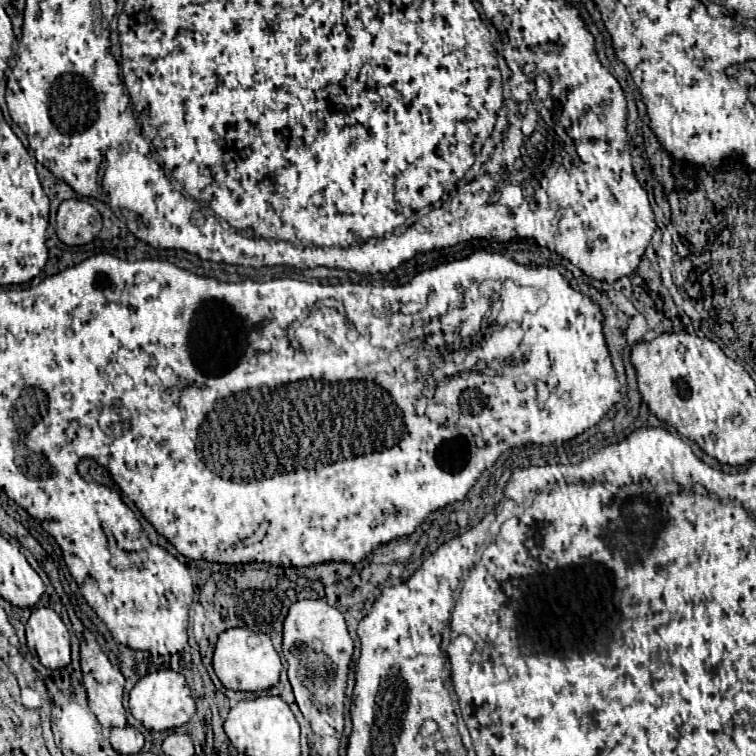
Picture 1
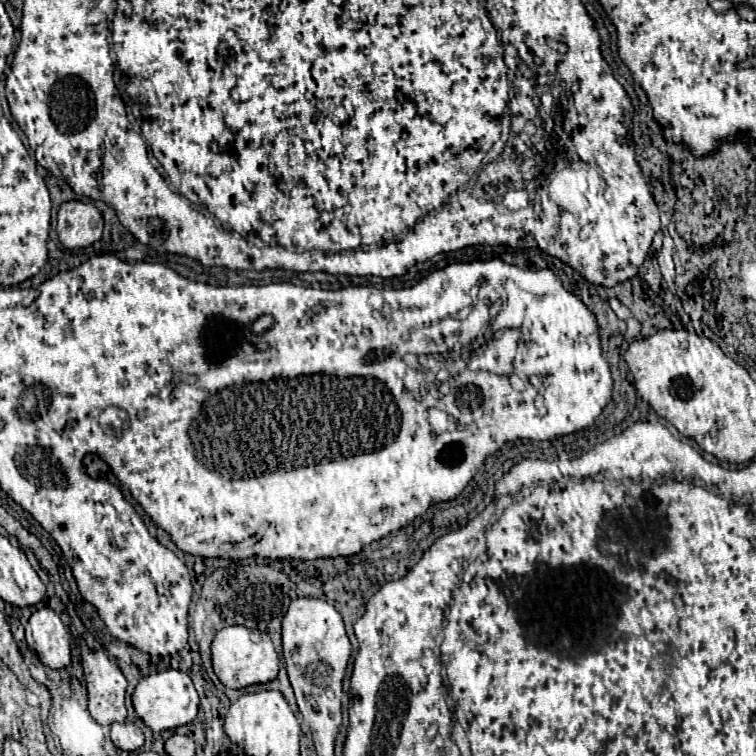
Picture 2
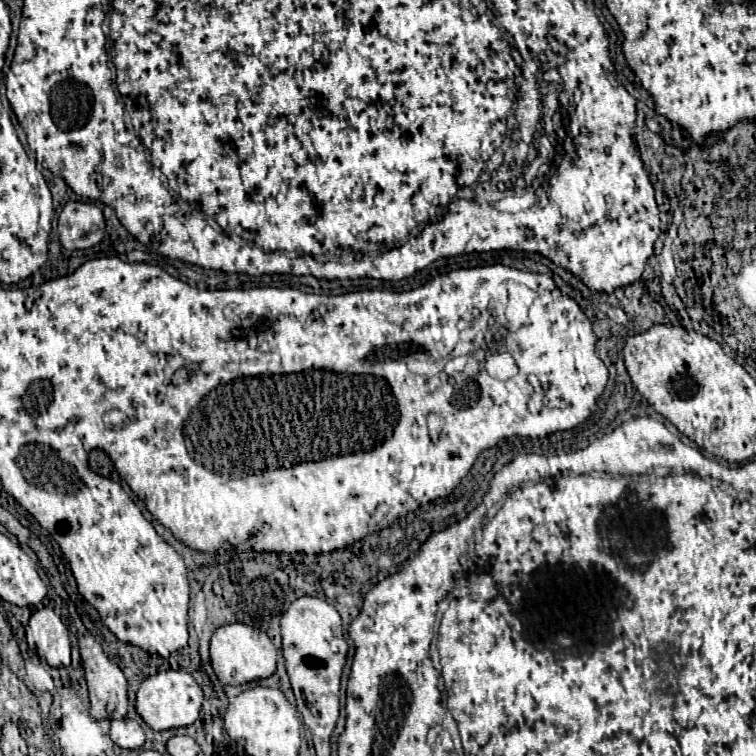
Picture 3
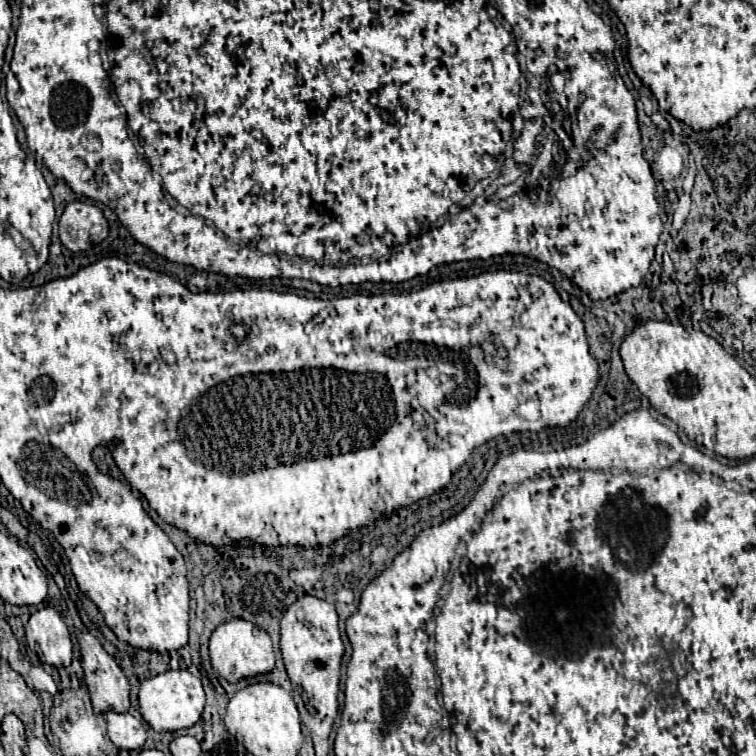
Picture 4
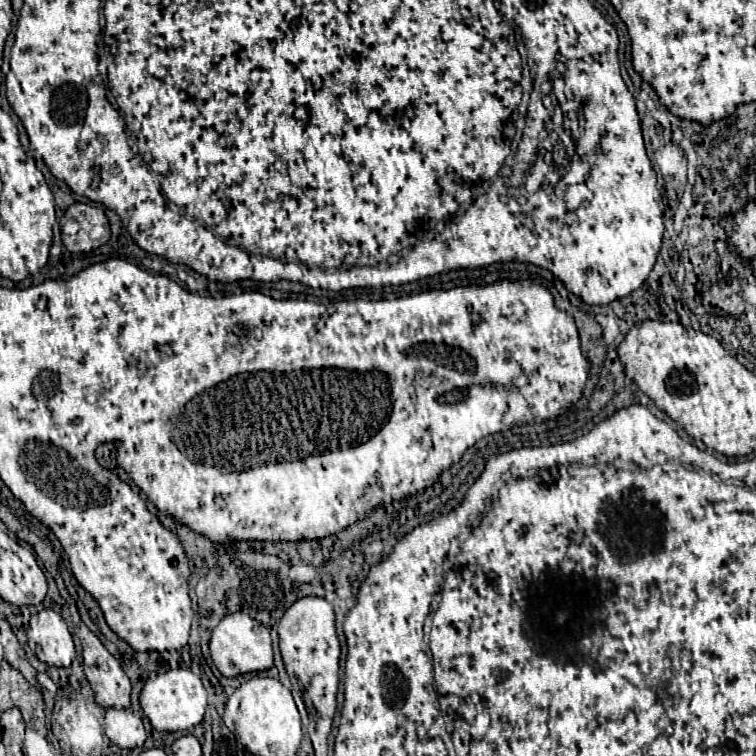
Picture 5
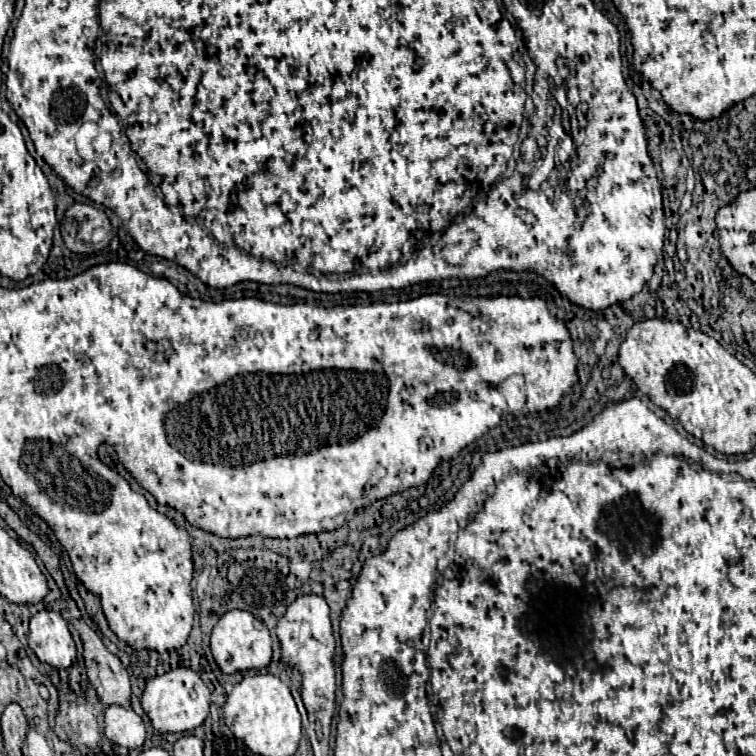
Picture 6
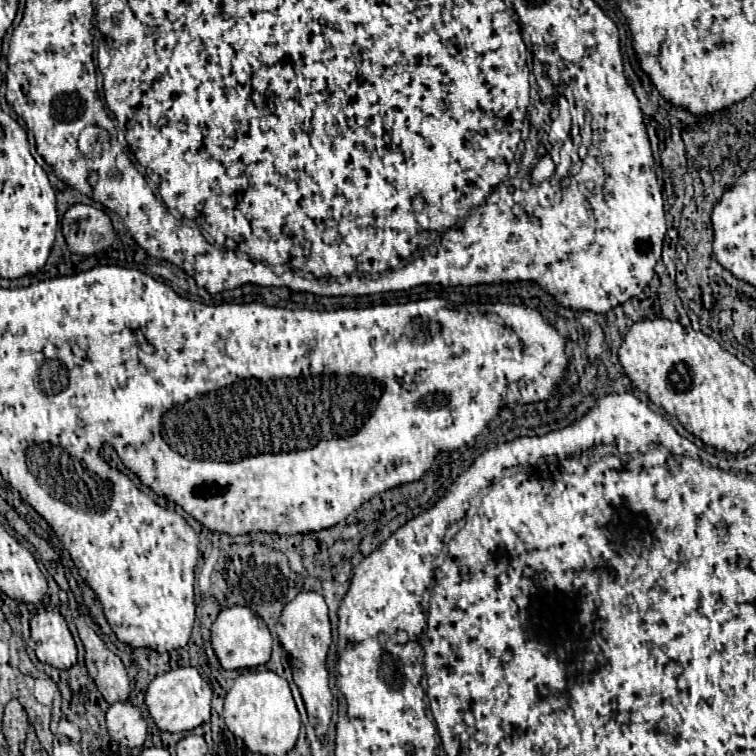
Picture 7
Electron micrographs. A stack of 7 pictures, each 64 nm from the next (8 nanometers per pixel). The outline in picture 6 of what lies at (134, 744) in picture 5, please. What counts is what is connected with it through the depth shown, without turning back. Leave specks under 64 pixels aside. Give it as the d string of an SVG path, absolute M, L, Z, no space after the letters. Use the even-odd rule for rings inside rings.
M108 706L106 708L106 738L118 746L140 748L146 740L146 728L142 718L132 708Z

